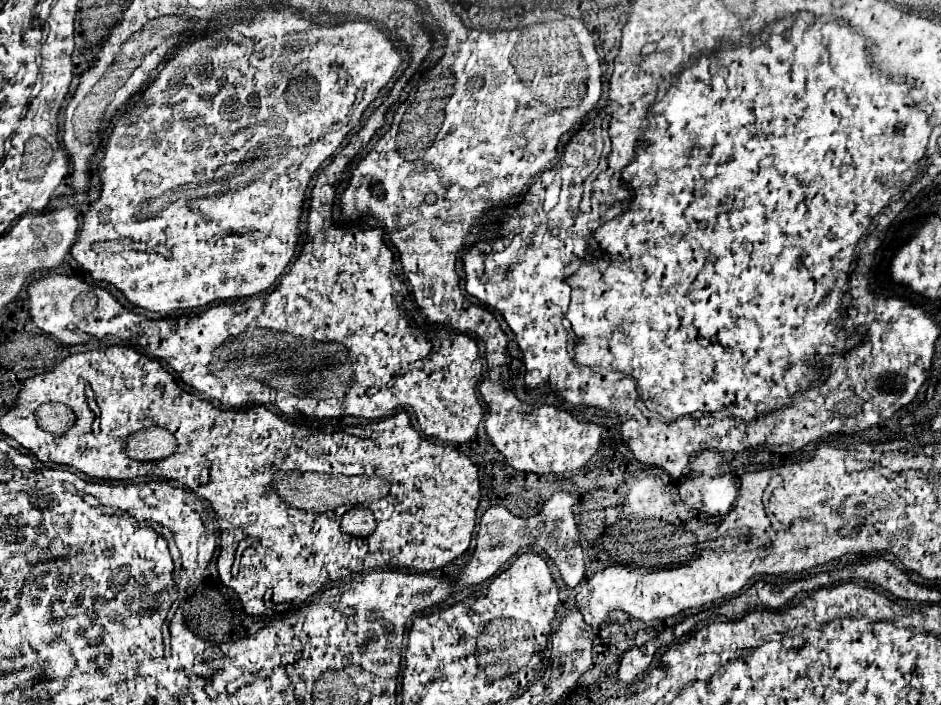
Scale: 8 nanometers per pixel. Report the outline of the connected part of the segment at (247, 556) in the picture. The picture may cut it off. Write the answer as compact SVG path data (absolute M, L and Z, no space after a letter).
M235 544L235 554L241 554L239 566L235 566L235 568L239 568L239 576L235 576L235 580L231 580L231 584L227 584L227 586L237 592L247 614L251 614L251 616L263 614L265 612L263 594L265 594L267 586L265 586L265 582L259 582L259 578L257 578L257 562L263 562L263 560L253 562L251 544L241 546L241 552L239 552L239 544Z

